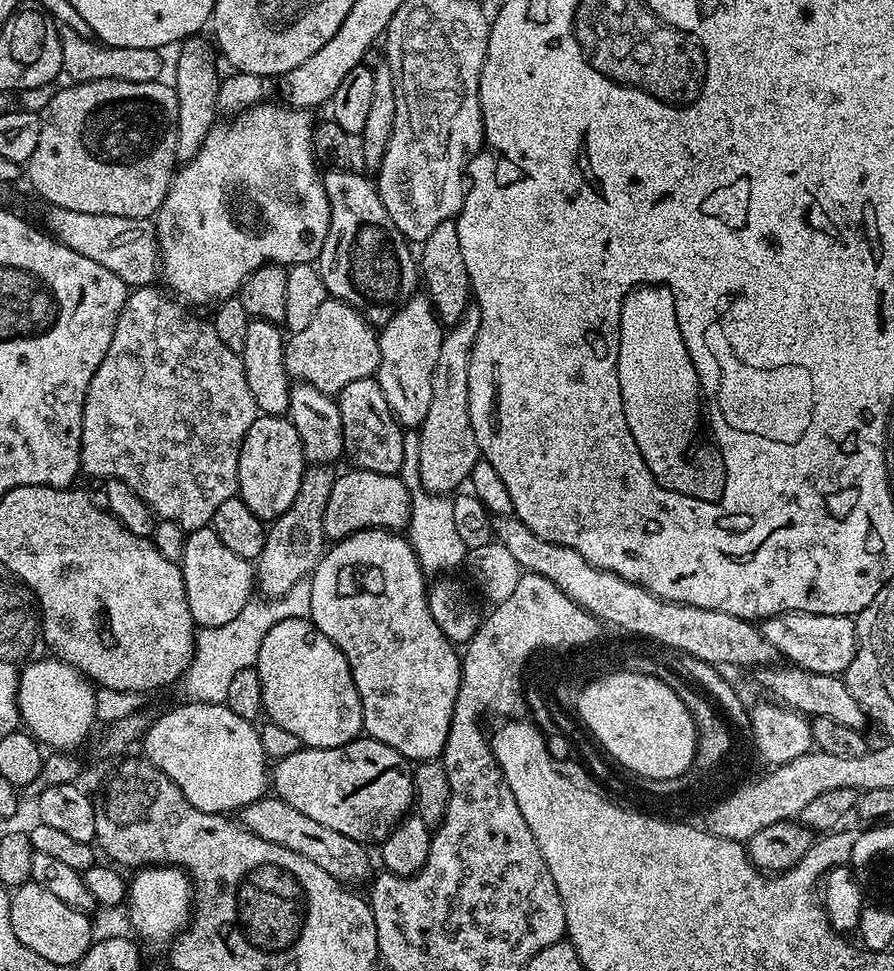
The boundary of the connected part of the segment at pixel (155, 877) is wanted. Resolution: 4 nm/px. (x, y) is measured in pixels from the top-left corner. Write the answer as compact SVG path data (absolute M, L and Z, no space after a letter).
M149 866L141 868L128 884L126 909L128 920L145 945L171 945L177 935L188 927L194 903L194 885L187 872L175 866Z

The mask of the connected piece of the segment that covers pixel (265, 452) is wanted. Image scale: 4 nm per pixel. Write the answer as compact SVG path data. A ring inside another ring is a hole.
M257 415L256 421L246 430L242 450L238 458L238 495L258 518L265 522L277 520L294 502L306 461L302 454L302 442L298 430L294 430L287 415Z

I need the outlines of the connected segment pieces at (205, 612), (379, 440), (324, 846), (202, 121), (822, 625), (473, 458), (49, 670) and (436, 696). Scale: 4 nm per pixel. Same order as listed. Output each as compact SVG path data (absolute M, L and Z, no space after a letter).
M210 526L187 533L185 550L178 563L186 582L186 602L190 602L192 620L200 628L226 626L226 622L238 618L242 606L253 599L253 561L238 558L238 554L232 553Z
M367 376L358 382L350 382L350 386L339 392L336 405L342 414L342 434L346 437L344 456L352 459L351 467L361 472L397 475L402 466L406 432L390 410L390 402L386 402L378 380Z
M265 794L259 800L239 809L238 819L246 830L258 834L258 838L266 838L268 842L286 846L286 850L294 850L294 854L302 854L302 858L310 858L314 866L322 866L326 874L345 886L356 886L359 880L369 879L368 852L361 841L346 838L346 834L338 834L338 830L330 830L330 826L314 822L314 818L306 818L302 810L294 810L290 802L281 800L275 794Z
M189 38L179 45L176 56L176 80L174 87L178 98L178 138L176 139L176 159L180 162L191 160L202 146L206 134L217 123L216 99L220 89L221 73L216 73L214 48L201 38Z
M783 612L761 621L761 632L785 661L814 674L840 676L854 662L856 621L851 616Z
M470 306L442 338L434 367L430 410L426 410L426 418L418 429L421 442L418 470L422 484L431 493L455 493L459 489L456 487L471 477L476 461L481 459L480 447L470 426L470 354L478 338L479 325L480 309Z
M47 658L48 660L35 660L33 659L25 668L19 669L20 673L20 681L18 682L18 698L16 701L18 702L18 710L20 711L20 718L23 724L23 727L27 729L31 735L35 736L37 741L41 745L47 746L49 744L49 749L52 750L76 750L72 748L76 748L79 746L80 743L83 742L84 739L88 736L88 731L91 730L92 724L95 725L97 723L96 718L96 694L97 689L93 687L90 683L87 676L83 676L77 668L72 668L71 665L67 664L66 662L62 662L61 660L55 658Z
M370 528L335 541L320 557L310 577L310 619L342 650L350 666L362 702L363 731L398 750L409 762L443 757L460 693L462 656L457 645L442 634L434 614L430 614L426 575L407 539L392 530Z

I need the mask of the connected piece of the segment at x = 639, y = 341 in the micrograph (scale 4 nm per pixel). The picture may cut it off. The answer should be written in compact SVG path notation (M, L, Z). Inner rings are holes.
M646 284L639 288L632 289L622 302L620 311L620 349L618 350L618 382L620 383L620 401L626 414L626 422L630 426L630 434L634 434L634 442L646 462L646 466L654 474L654 478L666 490L682 494L686 498L694 498L702 502L716 502L724 497L724 484L727 481L728 471L724 469L724 459L720 457L719 451L715 447L700 448L697 452L688 452L692 448L692 443L696 440L696 427L702 424L702 393L700 390L700 379L694 370L694 362L686 350L686 342L682 342L682 330L678 330L678 318L676 317L676 307L674 306L674 294L669 288L662 284Z

